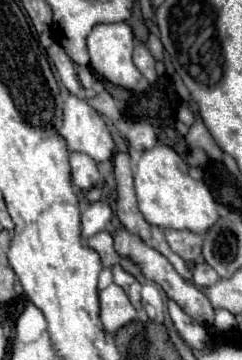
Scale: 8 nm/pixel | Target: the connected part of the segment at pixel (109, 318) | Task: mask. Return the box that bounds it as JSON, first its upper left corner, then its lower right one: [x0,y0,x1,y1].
[99,284,137,336]

